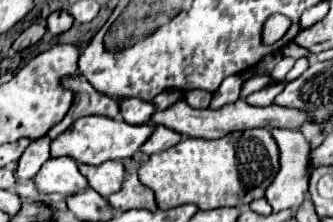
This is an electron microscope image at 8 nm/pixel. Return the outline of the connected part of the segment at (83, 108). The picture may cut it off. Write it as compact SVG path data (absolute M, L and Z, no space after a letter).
M82 75L66 77L64 83L68 85L68 89L74 91L74 103L72 103L70 111L66 113L66 117L48 131L50 139L64 133L76 119L86 117L86 115L98 113L98 115L106 115L106 117L118 117L118 101L114 97L98 93Z

